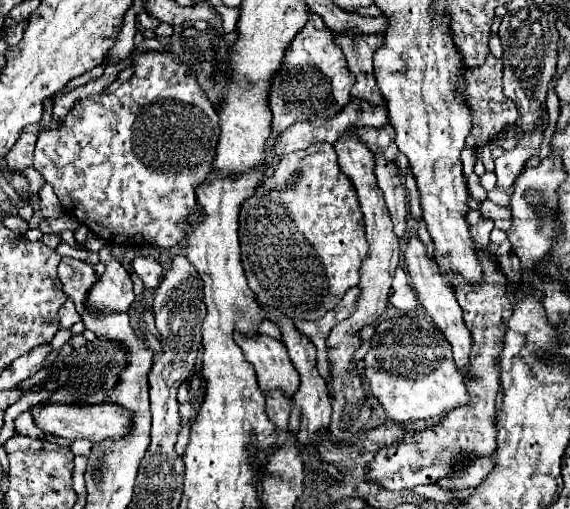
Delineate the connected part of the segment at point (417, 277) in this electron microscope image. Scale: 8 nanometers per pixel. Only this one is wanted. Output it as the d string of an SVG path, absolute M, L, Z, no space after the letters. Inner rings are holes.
M411 234L407 240L407 250L405 250L405 264L407 264L407 274L411 276L411 286L417 294L417 300L421 302L421 306L427 310L427 314L433 318L433 322L437 324L437 328L443 332L443 336L447 338L447 342L453 348L453 356L457 366L467 372L467 364L469 364L469 352L471 352L471 336L469 330L465 328L463 322L463 312L461 306L455 300L455 292L451 290L449 280L445 280L441 276L439 264L435 262L435 258L429 258L425 252L425 244L419 240L419 236Z

